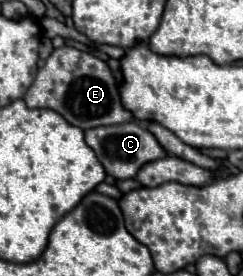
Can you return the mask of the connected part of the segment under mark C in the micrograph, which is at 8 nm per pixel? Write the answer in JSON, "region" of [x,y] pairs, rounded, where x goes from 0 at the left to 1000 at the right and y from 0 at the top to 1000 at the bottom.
{"region":[[[560,435],[486,449],[486,457],[403,457],[387,471],[354,471],[346,478],[346,507],[354,522],[387,543],[395,572],[412,580],[412,594],[428,601],[436,630],[486,645],[486,652],[519,652],[519,645],[551,645],[560,623],[650,572],[675,572],[683,551],[675,536],[650,522],[650,507]]]}

